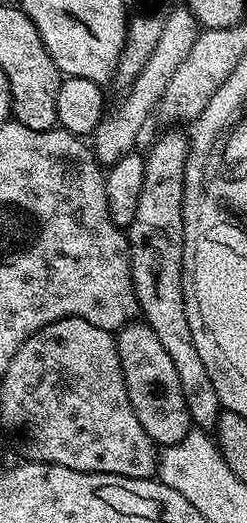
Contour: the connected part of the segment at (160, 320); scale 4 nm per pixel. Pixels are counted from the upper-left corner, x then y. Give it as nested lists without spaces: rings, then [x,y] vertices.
[[[179,126],[166,130],[168,132],[161,133],[143,156],[145,183],[141,185],[141,198],[137,198],[133,222],[125,230],[131,255],[131,277],[142,323],[148,324],[153,334],[157,334],[177,370],[177,378],[181,378],[181,394],[185,394],[192,425],[211,430],[219,420],[221,405],[209,379],[209,370],[205,370],[205,362],[201,362],[201,354],[197,354],[197,342],[193,342],[193,330],[189,330],[183,293],[183,200],[189,181],[187,159],[193,156],[191,137]]]

